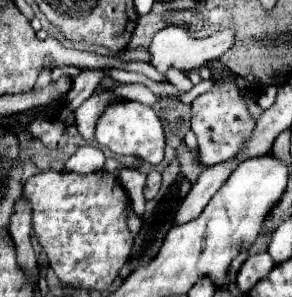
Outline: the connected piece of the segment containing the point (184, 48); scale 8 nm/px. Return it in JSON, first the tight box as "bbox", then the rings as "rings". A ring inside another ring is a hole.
{"bbox":[148,26,236,74],"rings":[[[166,26],[164,30],[160,30],[160,32],[154,36],[154,40],[152,40],[150,48],[148,48],[150,54],[152,54],[150,64],[152,64],[158,72],[162,72],[162,74],[166,72],[168,66],[174,66],[174,68],[178,68],[178,70],[182,70],[182,72],[188,72],[188,70],[192,70],[192,68],[196,68],[196,66],[204,66],[208,60],[220,58],[220,56],[226,54],[234,44],[236,44],[236,32],[230,30],[230,28],[220,30],[220,32],[214,32],[214,34],[208,36],[208,38],[196,40],[196,38],[188,36],[188,32],[182,30],[182,28]]]}

